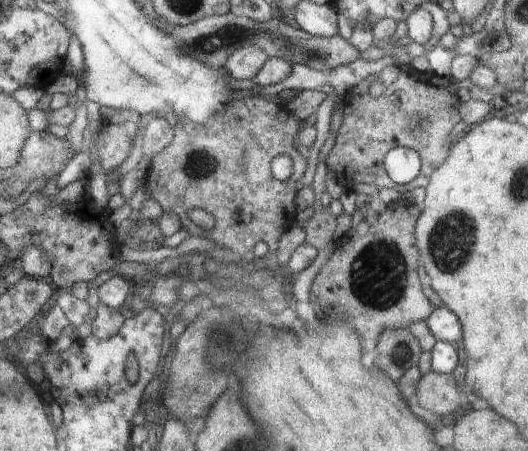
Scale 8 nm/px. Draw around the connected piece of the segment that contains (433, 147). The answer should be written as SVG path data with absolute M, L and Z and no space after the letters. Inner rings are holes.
M400 65L384 67L380 73L369 76L348 91L343 105L344 122L338 129L336 145L328 157L326 166L336 176L343 189L357 191L356 184L374 185L376 189L395 189L398 193L412 192L415 188L429 186L431 175L448 156L450 135L460 121L460 101L450 91L448 78L433 72L417 73ZM380 81L384 93L372 97L372 83ZM398 146L416 151L422 160L422 179L406 185L394 184L384 168L385 156Z

